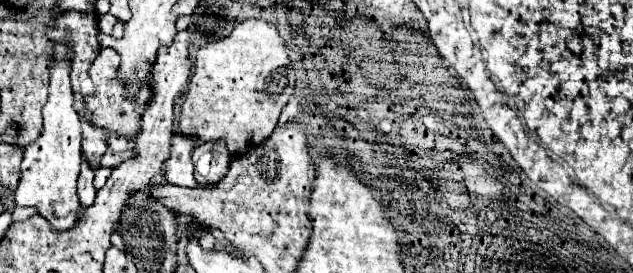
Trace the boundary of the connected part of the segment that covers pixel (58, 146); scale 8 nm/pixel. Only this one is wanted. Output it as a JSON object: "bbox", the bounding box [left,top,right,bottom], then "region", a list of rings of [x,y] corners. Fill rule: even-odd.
{"bbox":[16,44,82,232],"region":[[[58,44],[56,46],[56,62],[50,70],[50,92],[48,92],[48,102],[42,108],[44,116],[44,128],[42,136],[34,142],[28,144],[24,150],[22,158],[22,178],[16,188],[16,206],[30,206],[36,208],[40,216],[44,216],[58,232],[74,228],[78,224],[78,210],[80,210],[80,200],[78,200],[78,174],[80,174],[80,164],[82,164],[82,150],[80,150],[80,140],[82,140],[82,130],[80,130],[80,120],[72,104],[72,88],[70,88],[70,60],[72,52],[68,46]]]}

